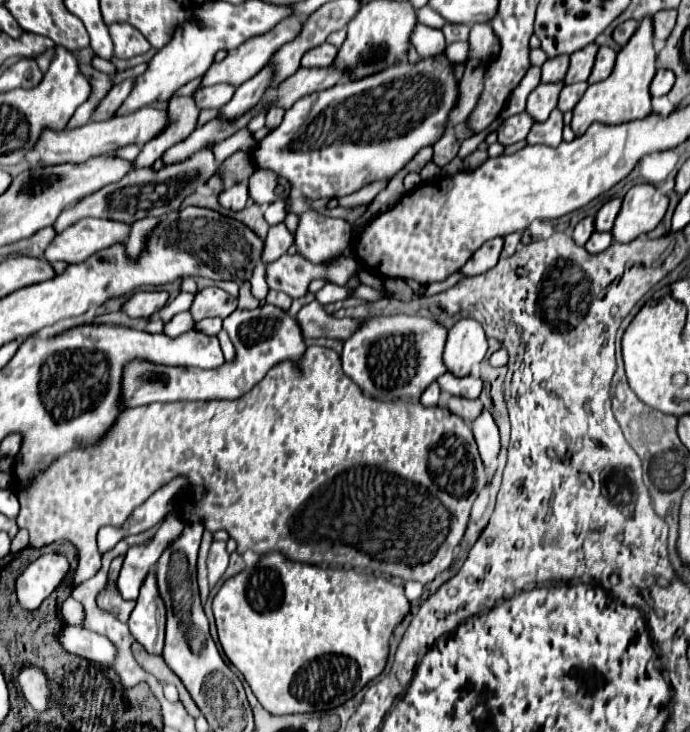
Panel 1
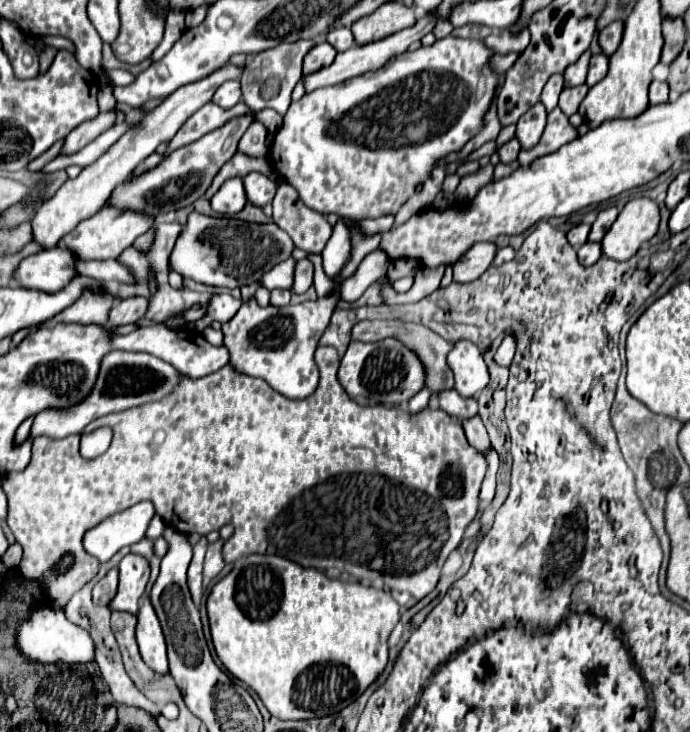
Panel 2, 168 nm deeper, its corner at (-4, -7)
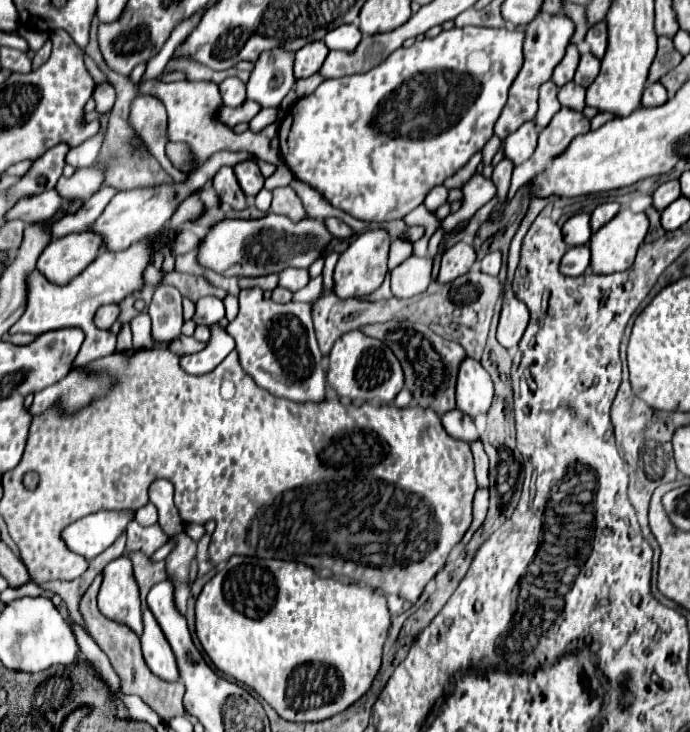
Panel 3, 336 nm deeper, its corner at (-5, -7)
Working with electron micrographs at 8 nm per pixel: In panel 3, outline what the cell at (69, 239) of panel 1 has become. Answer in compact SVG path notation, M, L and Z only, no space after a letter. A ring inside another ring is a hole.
M216 152L212 154L194 174L190 174L184 182L172 182L172 184L158 184L158 186L148 186L148 188L134 188L134 190L124 190L118 192L110 204L106 206L106 210L102 212L102 216L94 222L94 232L102 234L104 238L104 246L102 250L124 250L130 244L156 234L158 230L162 230L162 226L172 218L172 214L176 212L176 206L186 200L190 194L194 194L202 184L206 184L206 180L214 178L214 174L222 168L222 166L234 166L240 160L252 160L250 152Z

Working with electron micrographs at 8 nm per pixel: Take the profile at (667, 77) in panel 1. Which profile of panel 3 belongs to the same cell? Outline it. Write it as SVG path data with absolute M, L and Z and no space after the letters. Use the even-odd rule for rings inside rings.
M654 82L650 84L644 94L642 94L642 106L644 108L654 108L654 106L660 106L668 100L668 92L666 88L660 84L660 82Z

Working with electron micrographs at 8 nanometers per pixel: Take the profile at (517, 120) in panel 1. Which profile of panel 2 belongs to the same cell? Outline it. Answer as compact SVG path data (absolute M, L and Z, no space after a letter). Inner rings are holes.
M511 138L509 142L505 142L497 152L501 156L501 162L513 162L517 158L517 152L519 152L521 144L517 142L517 138Z

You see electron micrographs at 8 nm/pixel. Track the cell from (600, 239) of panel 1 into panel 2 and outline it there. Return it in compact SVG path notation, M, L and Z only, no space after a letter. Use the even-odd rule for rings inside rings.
M585 242L579 250L577 250L579 262L583 266L591 266L601 258L601 244L599 242Z

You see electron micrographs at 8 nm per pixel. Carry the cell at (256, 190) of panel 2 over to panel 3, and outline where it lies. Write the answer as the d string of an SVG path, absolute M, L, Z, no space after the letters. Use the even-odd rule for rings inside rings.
M252 160L238 162L234 166L234 174L236 174L238 184L240 184L240 188L244 190L246 196L256 196L264 186L264 176L262 176L258 164L252 162Z

